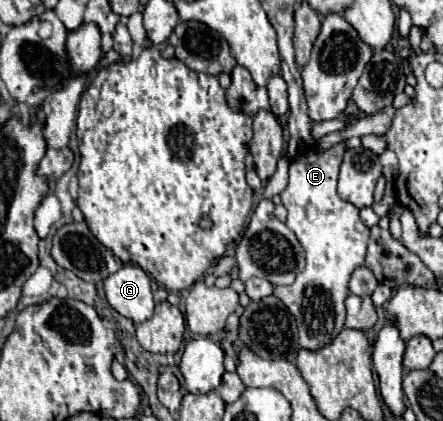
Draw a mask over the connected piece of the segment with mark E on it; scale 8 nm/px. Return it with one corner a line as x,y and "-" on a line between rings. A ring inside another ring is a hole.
344,142
332,146
326,152
318,152
314,146
290,162
290,182
280,194
284,208
288,210
288,228
296,234
306,250
306,270
290,286
276,286
272,296
282,300
292,312
300,332
300,348
320,350
328,346
344,328
346,308
344,300
350,294
348,282
352,272
364,264
370,230
362,224
358,208
342,200
336,192
338,170
344,156

